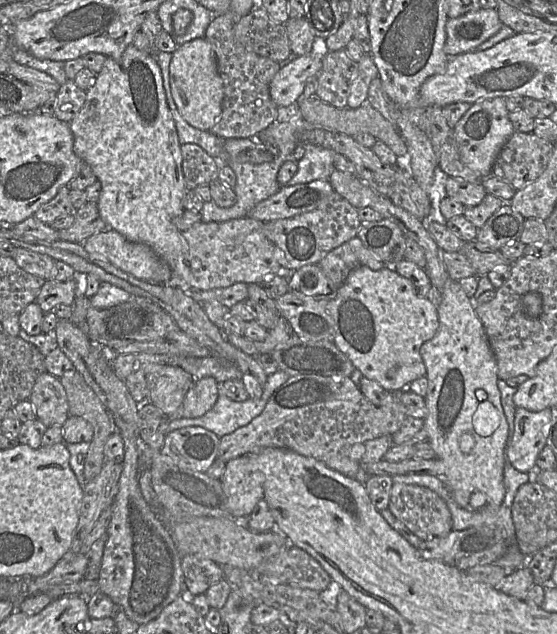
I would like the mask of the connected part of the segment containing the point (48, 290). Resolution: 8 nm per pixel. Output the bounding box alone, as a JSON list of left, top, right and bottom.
[36,278,77,313]

